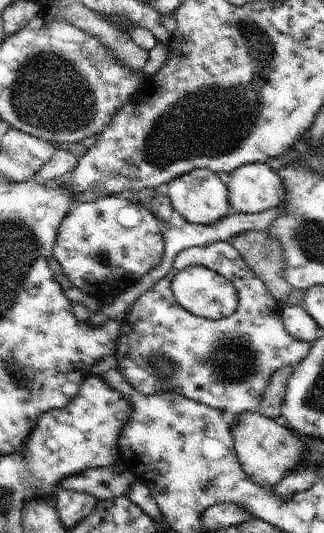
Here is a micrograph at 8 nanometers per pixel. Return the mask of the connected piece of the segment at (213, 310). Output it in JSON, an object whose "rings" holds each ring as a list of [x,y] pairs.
{"rings":[[[202,264],[189,266],[189,268],[184,268],[181,272],[175,274],[170,287],[175,301],[183,309],[198,317],[218,321],[231,316],[238,307],[238,290],[234,284],[215,270],[205,268]]]}

